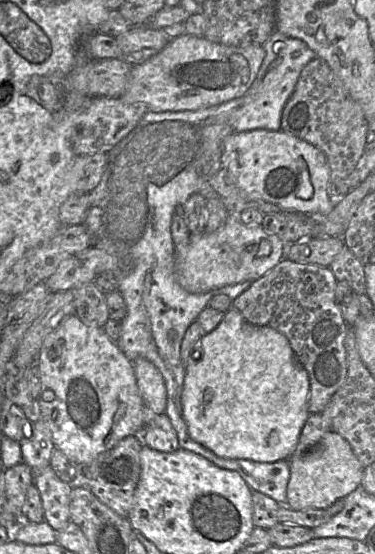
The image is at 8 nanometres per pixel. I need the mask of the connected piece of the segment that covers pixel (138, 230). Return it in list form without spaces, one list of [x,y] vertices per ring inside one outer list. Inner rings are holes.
[[[277,30],[262,47],[264,60],[254,82],[241,97],[202,110],[148,111],[144,114],[136,127],[106,153],[106,168],[99,184],[89,192],[90,207],[83,224],[92,234],[92,247],[131,262],[130,271],[117,278],[127,306],[117,345],[132,362],[139,357],[145,358],[162,374],[167,393],[164,414],[176,431],[179,447],[206,458],[219,468],[238,472],[251,491],[263,493],[285,505],[290,478],[288,460],[268,463],[224,459],[188,435],[181,408],[184,364],[180,348],[183,337],[213,295],[222,293],[234,300],[252,282],[247,280],[203,293],[186,291],[174,271],[175,248],[171,234],[176,207],[198,192],[197,167],[202,166],[216,149],[223,148],[224,139],[230,134],[256,129],[281,130],[282,110],[302,69],[316,58],[304,41],[287,37]]]

